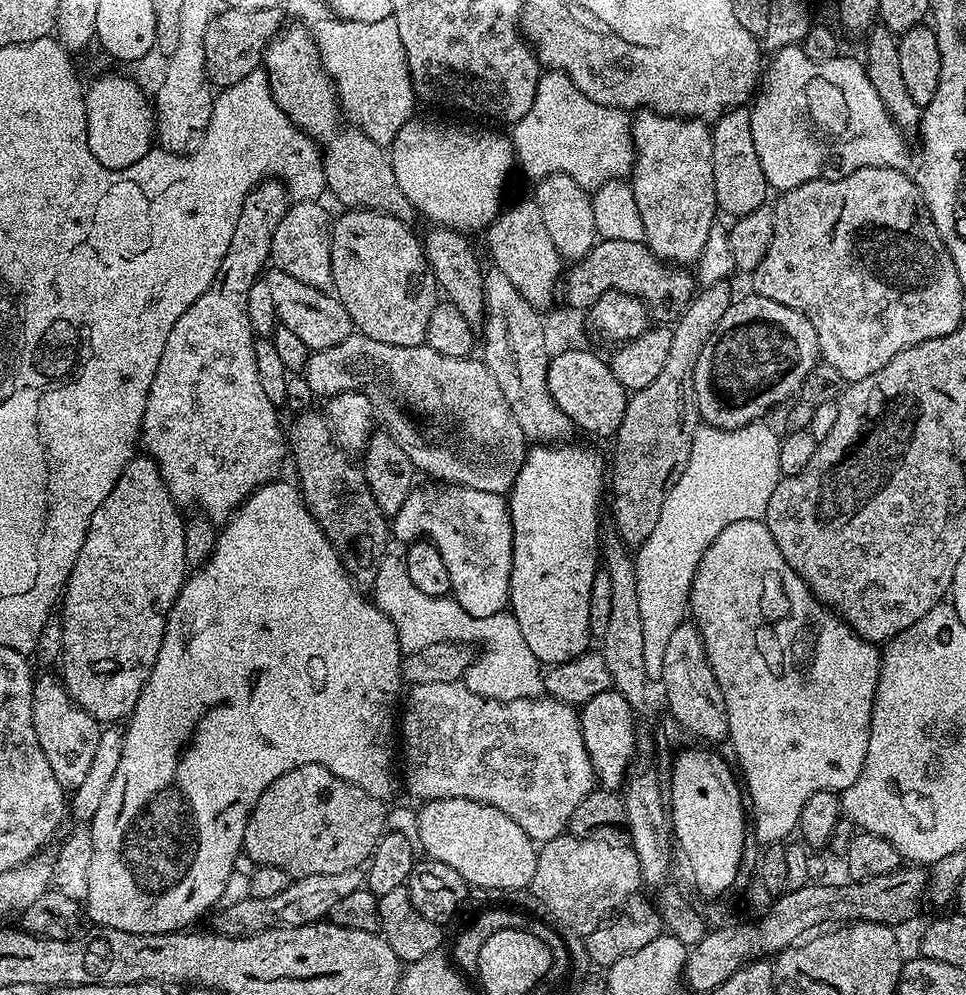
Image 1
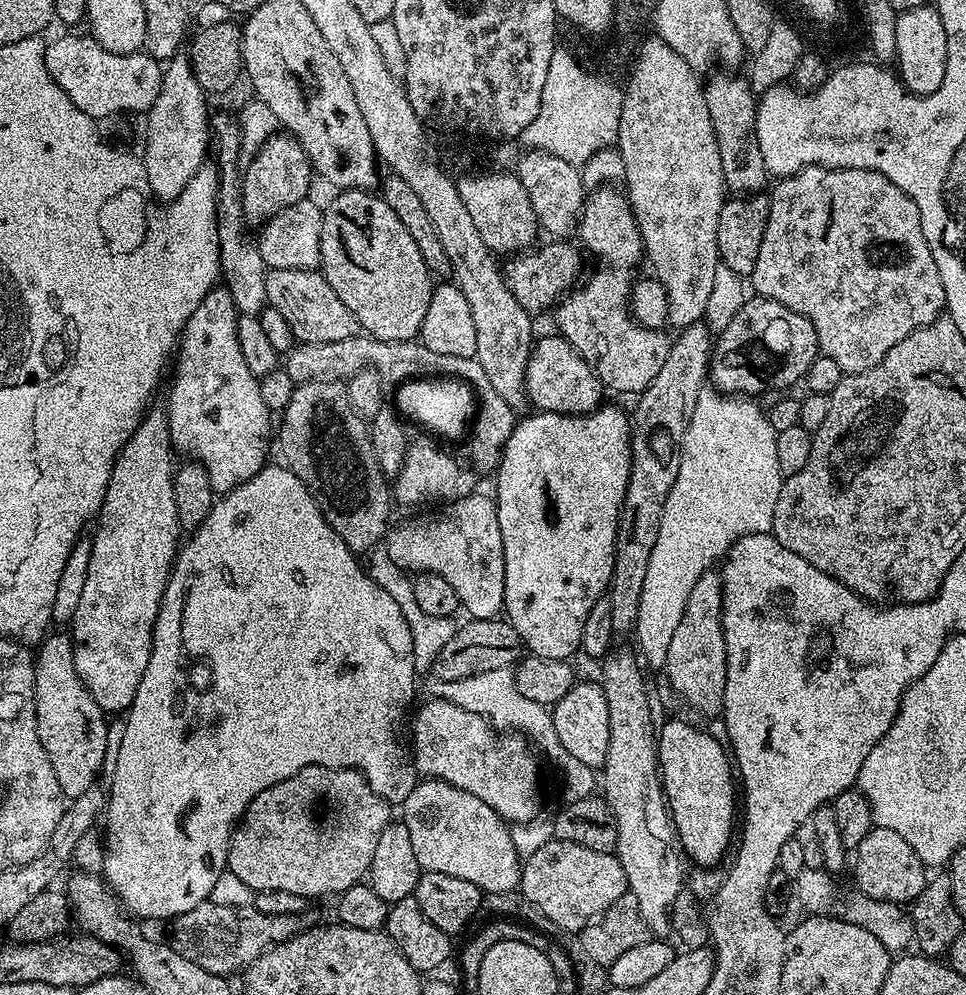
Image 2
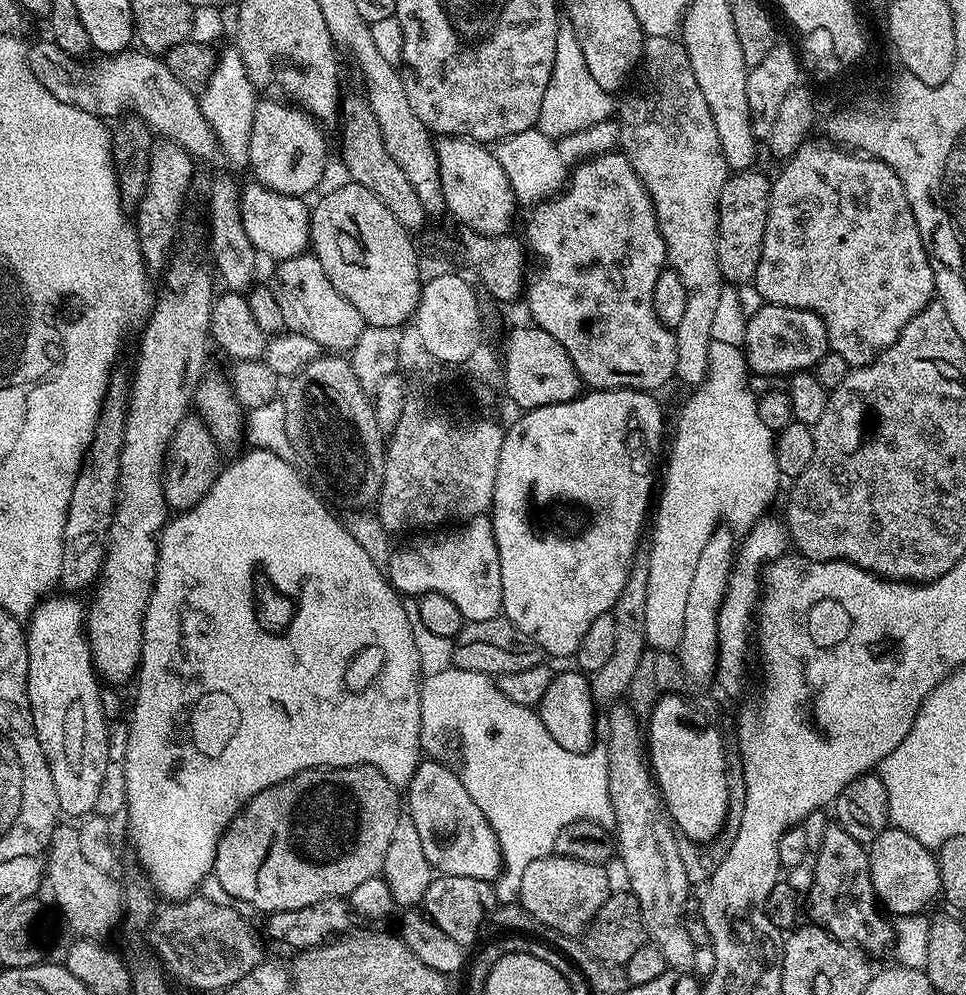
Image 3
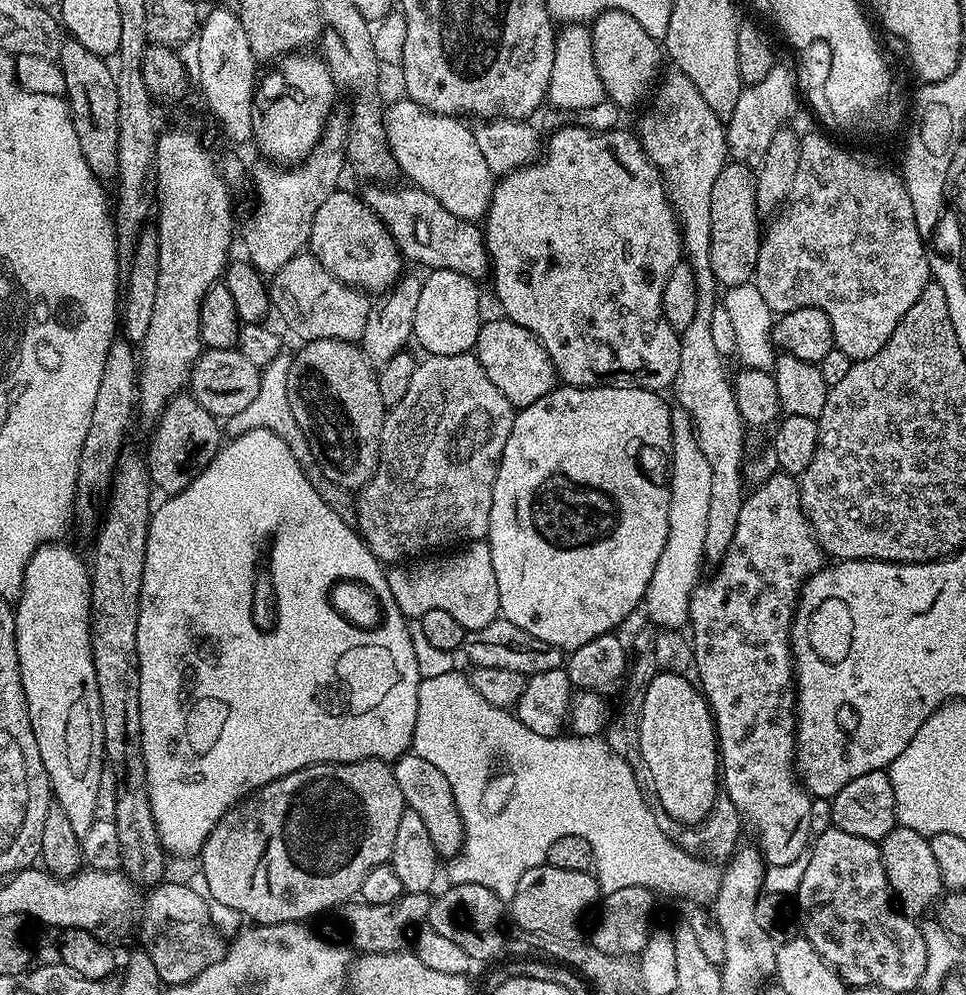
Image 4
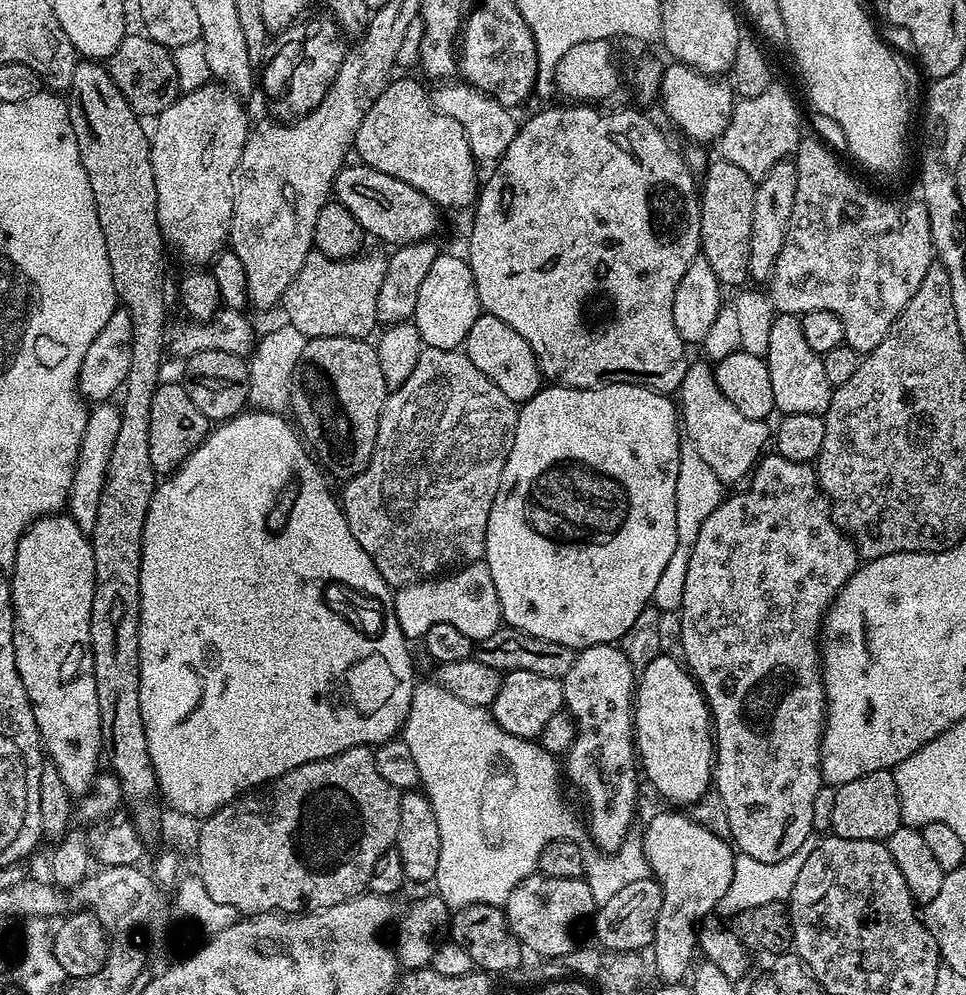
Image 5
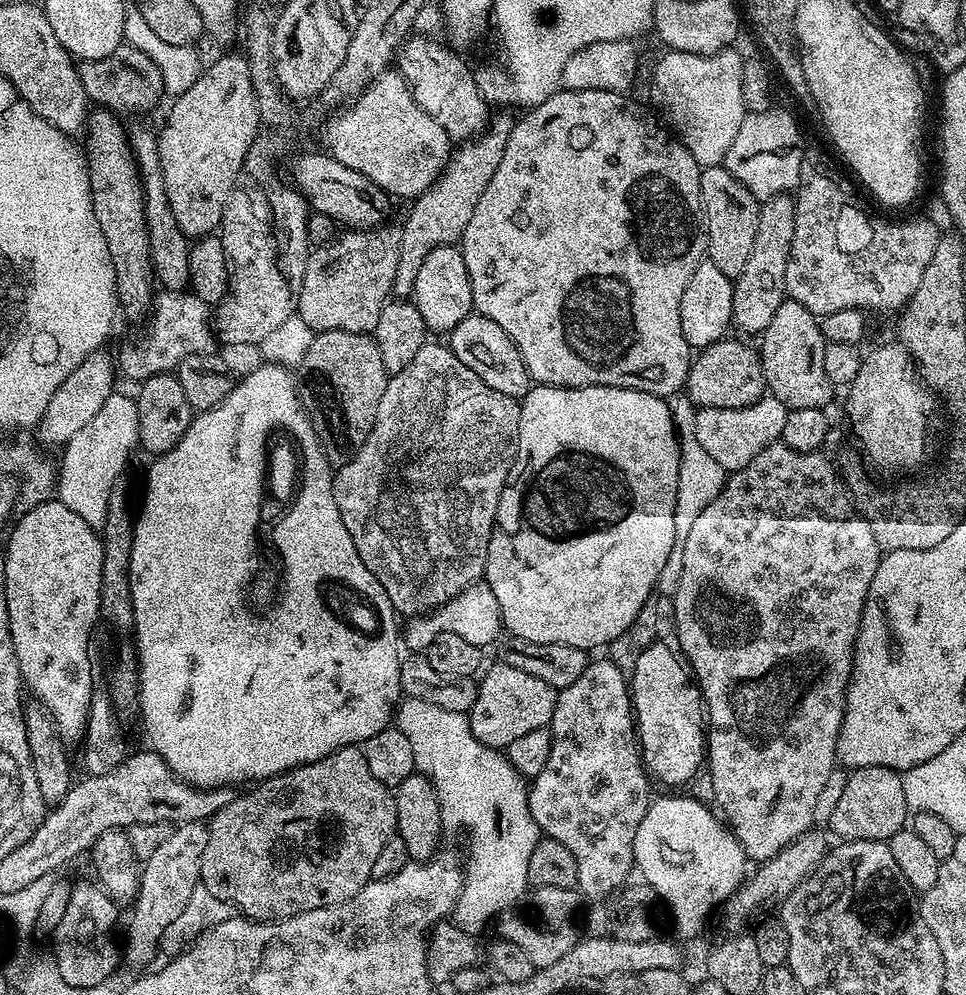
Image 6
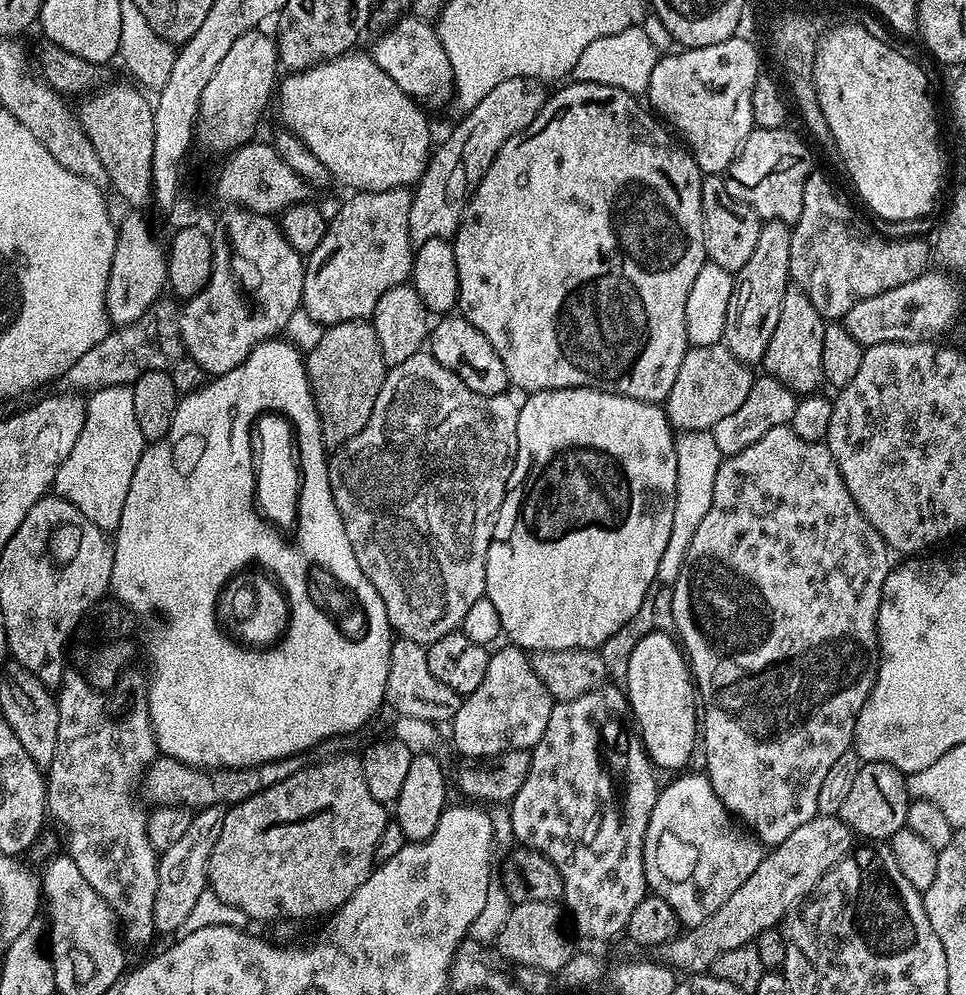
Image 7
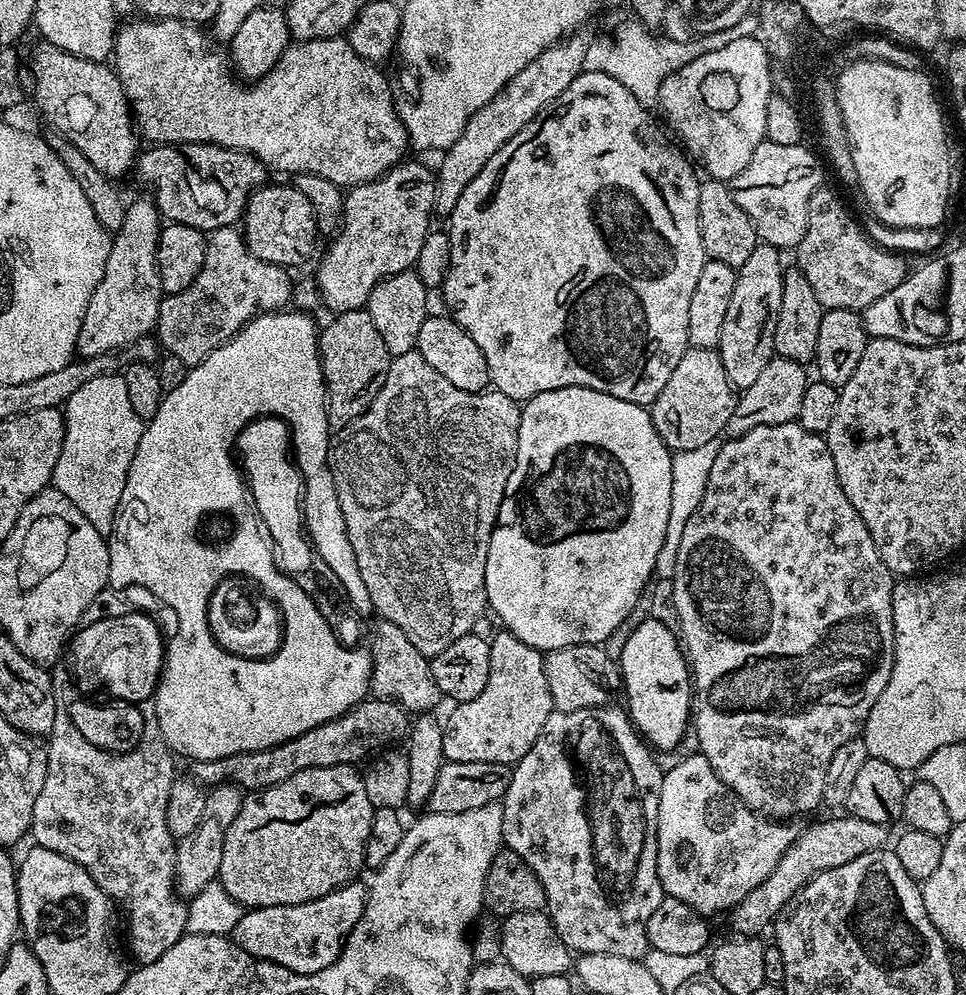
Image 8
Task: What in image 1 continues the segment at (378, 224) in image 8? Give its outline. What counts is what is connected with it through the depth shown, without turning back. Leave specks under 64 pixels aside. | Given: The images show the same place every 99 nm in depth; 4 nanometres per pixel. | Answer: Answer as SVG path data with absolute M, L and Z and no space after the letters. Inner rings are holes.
M277 268L267 273L266 279L274 298L277 321L286 330L291 330L301 342L306 342L312 352L338 346L338 342L353 335L350 314L346 314L346 306L342 306L342 302L331 291L306 286L306 282L298 282L298 278L290 278L290 274L282 274L282 270Z

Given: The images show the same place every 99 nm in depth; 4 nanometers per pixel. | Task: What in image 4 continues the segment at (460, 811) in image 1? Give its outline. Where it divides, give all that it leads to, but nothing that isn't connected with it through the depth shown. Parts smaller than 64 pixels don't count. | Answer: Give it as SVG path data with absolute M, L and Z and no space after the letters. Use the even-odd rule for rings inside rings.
M407 752L393 761L392 773L398 782L399 790L402 791L405 805L421 815L437 853L444 858L455 856L463 847L464 828L454 802L452 787L450 782L447 782L446 776L442 774L442 770L435 769L426 758Z

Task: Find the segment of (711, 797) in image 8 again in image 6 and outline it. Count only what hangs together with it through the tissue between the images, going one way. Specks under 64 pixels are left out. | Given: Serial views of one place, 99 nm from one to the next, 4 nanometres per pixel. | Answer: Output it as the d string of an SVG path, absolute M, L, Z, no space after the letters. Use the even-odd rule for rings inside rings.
M660 796L651 801L646 810L646 814L642 818L642 822L638 822L638 834L634 834L634 868L638 873L640 872L639 879L643 883L649 884L652 889L656 892L657 897L668 907L668 912L672 915L672 924L676 927L675 935L680 936L696 936L704 928L704 923L708 920L708 915L712 911L719 909L721 906L728 903L731 896L734 895L737 888L744 883L746 879L746 871L744 872L744 864L746 865L746 857L742 846L738 842L738 838L733 834L731 828L728 827L727 823L711 807L707 808L700 800L695 800L692 796Z

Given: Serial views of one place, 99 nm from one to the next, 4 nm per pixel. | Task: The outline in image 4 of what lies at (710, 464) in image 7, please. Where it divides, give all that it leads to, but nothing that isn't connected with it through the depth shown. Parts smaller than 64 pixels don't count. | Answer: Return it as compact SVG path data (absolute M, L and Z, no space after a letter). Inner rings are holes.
M676 406L671 409L672 413L672 462L670 465L670 487L672 493L670 494L670 510L668 511L668 537L666 538L666 546L662 548L662 558L658 558L658 566L654 566L654 574L650 574L650 586L646 586L646 594L642 601L643 611L648 611L648 616L657 624L656 628L663 629L675 629L680 630L689 623L688 611L690 610L690 602L692 601L692 591L696 589L696 585L700 583L702 579L702 573L700 573L700 564L705 563L704 559L704 543L706 542L706 513L710 511L710 478L712 477L712 471L710 470L710 462L706 462L706 458L702 454L702 450L698 446L696 441L696 430L692 426L692 419L690 414L684 411L683 408Z

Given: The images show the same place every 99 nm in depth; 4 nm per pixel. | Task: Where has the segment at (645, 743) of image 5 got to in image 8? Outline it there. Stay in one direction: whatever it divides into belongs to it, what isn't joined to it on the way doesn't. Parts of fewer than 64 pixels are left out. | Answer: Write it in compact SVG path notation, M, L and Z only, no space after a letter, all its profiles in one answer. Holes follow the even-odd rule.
M648 619L630 634L618 657L622 677L622 692L628 695L626 711L637 732L653 749L676 748L684 731L689 731L694 707L694 681L690 665L677 633Z

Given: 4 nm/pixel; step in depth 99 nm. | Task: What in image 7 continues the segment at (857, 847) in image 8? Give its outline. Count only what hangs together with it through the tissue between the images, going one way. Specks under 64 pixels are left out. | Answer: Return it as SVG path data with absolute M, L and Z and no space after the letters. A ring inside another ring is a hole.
M817 814L810 822L798 826L798 830L794 830L794 834L790 834L790 838L786 838L786 842L775 845L771 851L765 854L762 862L758 862L758 870L754 870L754 874L750 874L750 878L746 878L746 882L742 882L742 886L738 886L738 890L734 890L734 894L730 894L730 898L726 902L722 902L722 906L718 906L718 910L714 910L714 914L710 914L710 918L706 918L706 922L685 927L674 939L660 945L658 948L659 959L680 974L707 973L711 969L712 963L718 958L722 958L722 954L726 954L726 950L738 950L738 946L753 943L763 931L775 929L789 912L807 900L809 894L818 886L821 878L842 857L853 851L852 840L854 841L853 832L840 821L839 815L822 816Z

